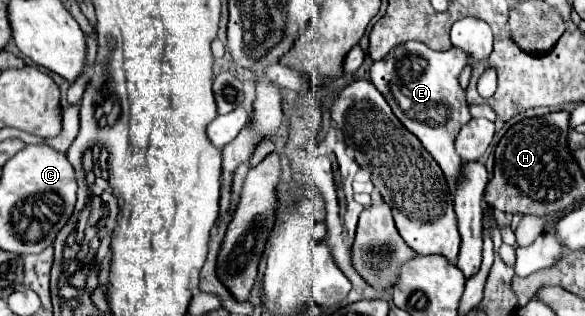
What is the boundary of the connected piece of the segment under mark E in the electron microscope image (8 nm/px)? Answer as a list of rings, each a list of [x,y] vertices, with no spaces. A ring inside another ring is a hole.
[[[405,42],[371,66],[371,82],[385,96],[403,126],[413,132],[425,150],[437,160],[447,180],[457,178],[459,174],[461,158],[455,152],[455,138],[461,126],[471,120],[465,92],[459,86],[459,74],[465,62],[467,58],[459,48],[435,52],[423,42]]]

